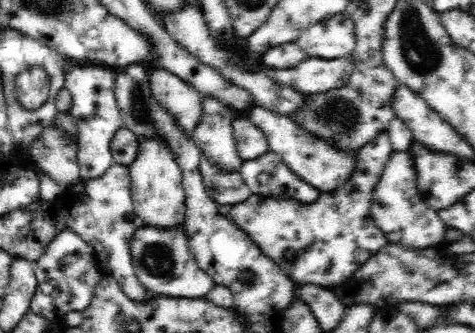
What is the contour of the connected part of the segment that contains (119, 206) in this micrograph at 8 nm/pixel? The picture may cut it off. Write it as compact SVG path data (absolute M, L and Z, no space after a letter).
M114 164L101 177L81 179L65 187L59 195L57 206L68 228L93 247L102 273L113 277L129 299L147 304L158 296L140 284L133 266L130 244L138 228L138 218L133 206L127 165Z

